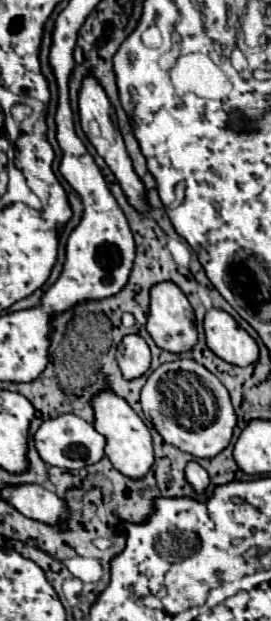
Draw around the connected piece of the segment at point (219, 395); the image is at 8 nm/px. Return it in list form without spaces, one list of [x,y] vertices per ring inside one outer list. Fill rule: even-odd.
[[[176,359],[154,369],[140,393],[144,415],[164,441],[194,455],[210,459],[232,439],[236,415],[222,381],[194,359]]]

